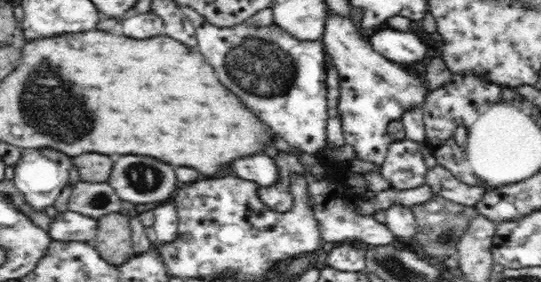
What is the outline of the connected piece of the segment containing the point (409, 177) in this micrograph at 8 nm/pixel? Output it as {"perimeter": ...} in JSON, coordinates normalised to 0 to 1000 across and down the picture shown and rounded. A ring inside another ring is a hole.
{"perimeter":[[[754,489],[723,496],[713,567],[699,606],[721,645],[723,667],[769,670],[786,652],[793,599],[773,525],[773,507]]]}

